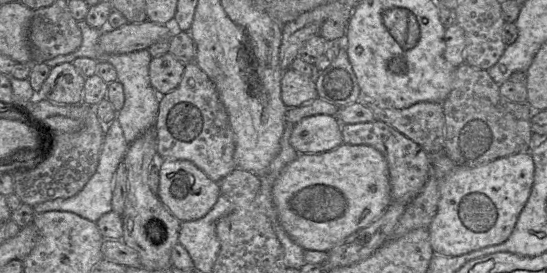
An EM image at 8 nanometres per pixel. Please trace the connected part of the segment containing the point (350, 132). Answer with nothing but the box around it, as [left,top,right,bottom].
[342,121,431,203]

